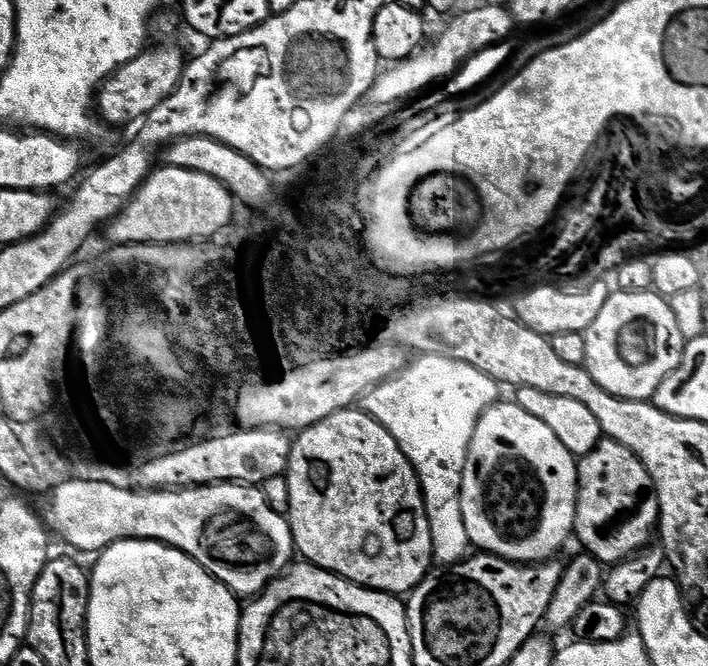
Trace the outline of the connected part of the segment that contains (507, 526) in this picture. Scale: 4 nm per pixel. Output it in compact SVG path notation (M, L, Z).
M497 402L482 413L478 426L474 430L474 438L470 442L470 450L462 474L462 514L466 522L466 534L468 535L469 545L481 553L501 556L502 559L512 560L516 564L542 564L551 561L555 557L552 555L568 539L571 541L576 531L576 503L580 493L578 470L576 469L578 460L570 450L566 450L566 446L562 446L562 442L558 442L558 437L544 423L538 422L538 418L526 414L526 410L522 410L515 402L504 403Z

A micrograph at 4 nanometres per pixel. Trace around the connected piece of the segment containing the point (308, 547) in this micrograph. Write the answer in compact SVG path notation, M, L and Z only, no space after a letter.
M356 406L342 410L338 414L330 414L330 418L303 429L293 439L286 477L289 484L288 525L292 527L292 537L296 543L296 551L307 563L315 564L317 568L327 572L333 572L335 576L340 576L343 580L360 584L363 588L373 588L375 592L408 594L423 582L424 577L428 575L434 564L432 535L430 534L430 522L424 505L424 491L414 466L406 458L406 454L402 454L398 442L390 434L390 430L386 430L386 426L382 426L367 412Z

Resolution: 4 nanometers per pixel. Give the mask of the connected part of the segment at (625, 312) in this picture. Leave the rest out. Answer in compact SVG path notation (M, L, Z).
M613 291L609 296L606 306L602 306L598 318L588 327L584 333L586 338L586 362L583 367L588 369L590 378L602 386L610 394L614 394L623 400L647 400L651 401L656 395L658 386L684 358L685 339L678 328L678 321L674 316L674 310L669 301L659 292L622 292Z

